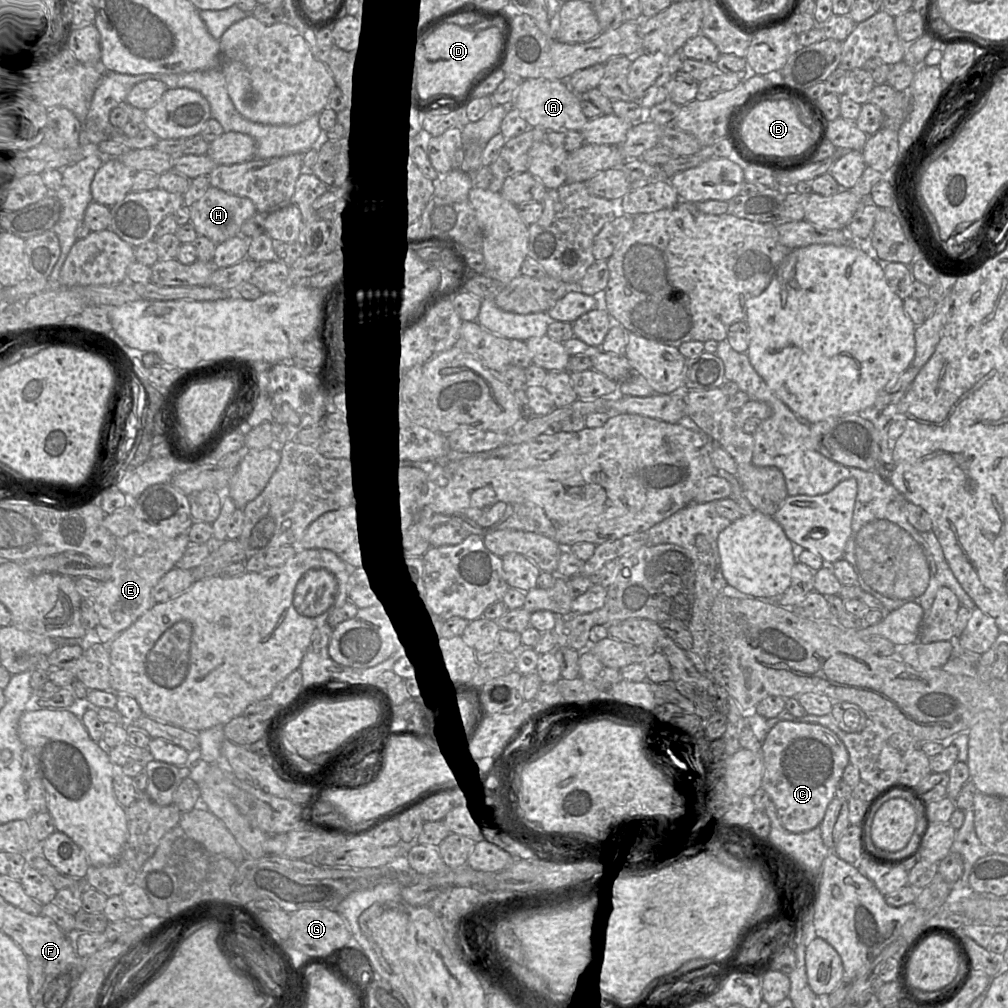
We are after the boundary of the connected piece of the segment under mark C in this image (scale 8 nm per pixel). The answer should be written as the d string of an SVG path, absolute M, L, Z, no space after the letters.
M781 721L768 731L760 753L764 763L761 787L774 804L783 828L802 833L819 827L849 764L842 741L819 724Z

